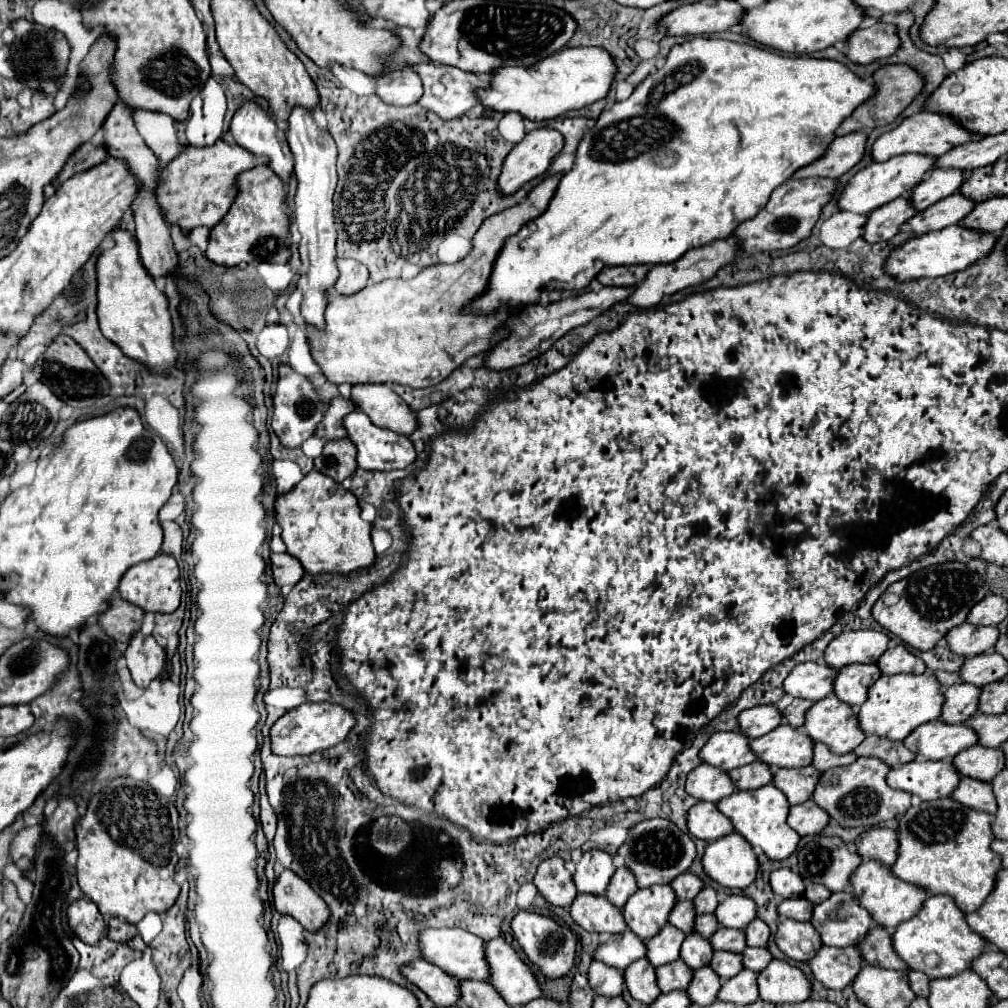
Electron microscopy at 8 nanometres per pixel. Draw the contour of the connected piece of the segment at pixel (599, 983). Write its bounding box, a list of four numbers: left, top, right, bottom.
[589,961,625,995]

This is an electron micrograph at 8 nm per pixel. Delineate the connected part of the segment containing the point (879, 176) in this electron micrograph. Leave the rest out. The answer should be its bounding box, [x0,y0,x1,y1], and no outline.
[837,153,935,215]

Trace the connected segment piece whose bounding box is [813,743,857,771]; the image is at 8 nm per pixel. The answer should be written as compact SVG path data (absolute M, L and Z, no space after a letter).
M815 743L815 757L813 757L813 767L817 767L819 771L827 771L839 765L849 765L855 763L857 755L855 753L845 753L845 755L835 755L829 751L829 747L825 743Z

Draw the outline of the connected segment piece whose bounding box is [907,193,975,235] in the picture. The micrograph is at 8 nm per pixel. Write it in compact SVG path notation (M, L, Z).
M953 193L953 195L945 197L945 199L941 199L939 203L927 207L923 213L917 213L907 223L909 223L909 227L911 227L911 231L915 235L937 231L937 229L959 223L967 213L971 213L973 205L975 203L971 199L967 199L967 197L959 195L959 193Z

